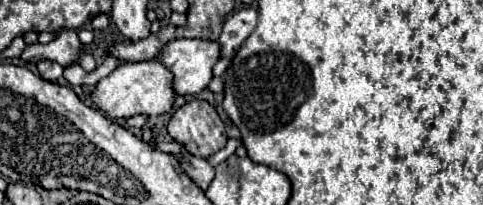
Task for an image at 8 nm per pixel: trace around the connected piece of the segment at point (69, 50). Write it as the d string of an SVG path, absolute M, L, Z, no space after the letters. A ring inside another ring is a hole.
M61 31L51 43L41 45L37 41L37 43L25 45L21 59L25 63L35 63L39 59L51 59L65 67L71 61L79 61L79 55L77 55L79 47L83 47L83 43L79 41L77 31Z

